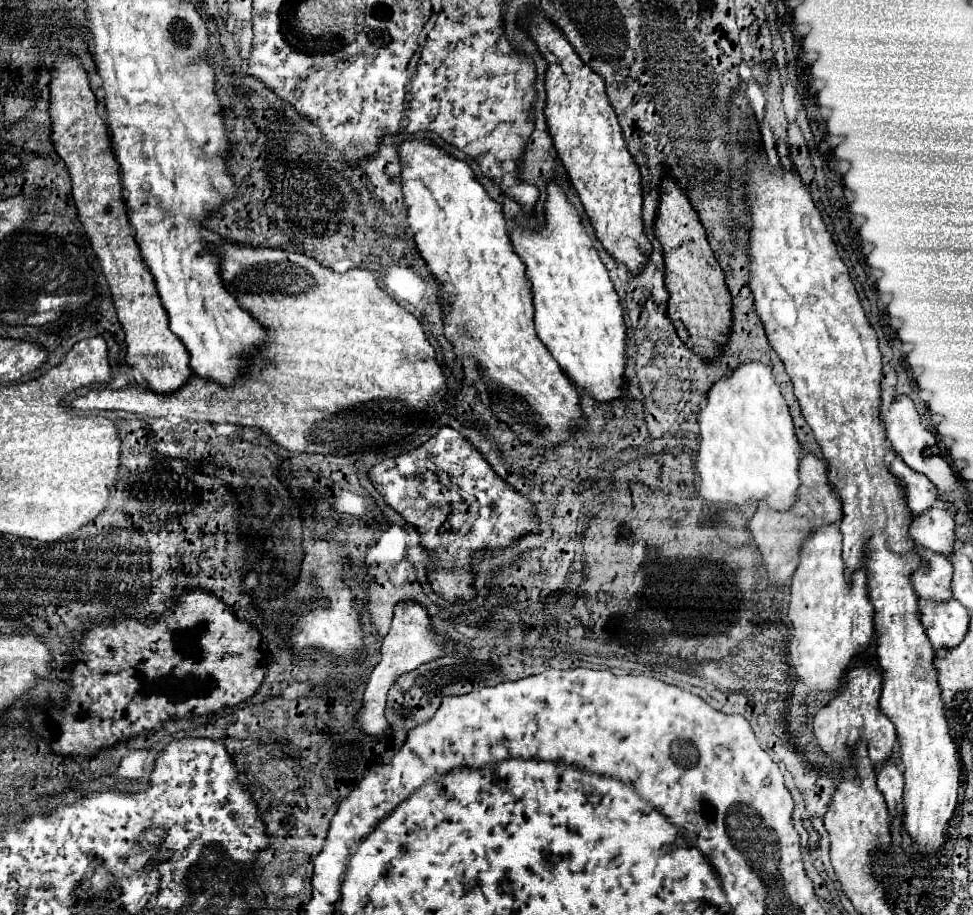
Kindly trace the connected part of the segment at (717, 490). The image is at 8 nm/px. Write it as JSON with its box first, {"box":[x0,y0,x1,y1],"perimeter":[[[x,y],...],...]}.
{"box":[697,360,801,510],"perimeter":[[[759,360],[741,362],[733,372],[717,380],[707,392],[707,404],[697,412],[697,422],[701,428],[701,444],[697,454],[697,470],[701,478],[699,494],[705,500],[741,506],[749,500],[757,502],[765,498],[777,510],[785,510],[793,504],[795,492],[799,488],[797,466],[801,444],[795,436],[789,406],[781,396],[779,384],[771,374],[769,364],[763,364]]]}

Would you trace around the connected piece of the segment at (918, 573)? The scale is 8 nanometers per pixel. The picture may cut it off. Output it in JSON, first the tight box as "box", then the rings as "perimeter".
{"box":[911,546,953,600],"perimeter":[[[915,546],[915,552],[921,556],[921,566],[911,574],[915,592],[923,600],[947,600],[951,598],[949,582],[953,566],[947,556],[939,552],[929,552],[921,546]]]}

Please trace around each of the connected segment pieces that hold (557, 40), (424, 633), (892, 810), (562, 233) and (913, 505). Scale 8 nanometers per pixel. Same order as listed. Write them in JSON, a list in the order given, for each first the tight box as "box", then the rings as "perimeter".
[{"box":[519,10,651,272],"perimeter":[[[541,10],[521,12],[519,28],[527,32],[547,62],[545,120],[553,146],[585,206],[595,234],[615,260],[625,264],[631,272],[637,272],[651,254],[651,244],[643,232],[641,220],[641,174],[627,152],[605,84],[601,76],[577,58],[575,48],[553,28],[553,24],[549,24],[549,20],[545,20],[545,16],[541,16]]]},{"box":[355,600,453,738],"perimeter":[[[403,600],[395,606],[391,630],[381,644],[381,654],[383,654],[381,662],[369,676],[363,696],[363,706],[357,714],[357,724],[355,724],[355,728],[361,728],[361,732],[365,732],[367,736],[377,736],[377,738],[383,738],[385,734],[385,702],[389,688],[397,682],[399,676],[417,670],[421,664],[453,656],[453,640],[449,636],[443,638],[437,634],[437,630],[433,628],[433,618],[429,616],[425,606],[421,606],[415,600]]]},{"box":[877,760,903,816],"perimeter":[[[887,760],[877,770],[877,788],[885,796],[889,814],[899,816],[903,812],[903,802],[901,802],[901,798],[903,798],[903,774],[893,762]]]},{"box":[509,180,627,402],"perimeter":[[[547,180],[545,226],[527,228],[513,224],[509,240],[515,254],[527,266],[537,336],[573,384],[585,388],[599,402],[619,398],[627,362],[627,328],[623,322],[619,296],[607,268],[599,260],[599,254],[581,224],[579,212],[569,204],[565,192],[555,180]]]},{"box":[891,456,937,514],"perimeter":[[[893,456],[891,464],[891,474],[897,478],[899,486],[905,490],[907,496],[907,506],[913,514],[925,512],[927,508],[931,508],[937,502],[937,490],[935,486],[919,472],[913,472],[903,460],[901,456]]]}]

